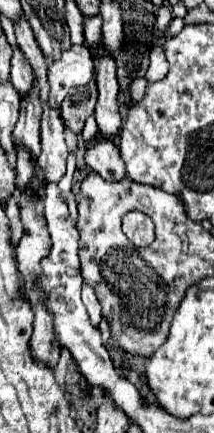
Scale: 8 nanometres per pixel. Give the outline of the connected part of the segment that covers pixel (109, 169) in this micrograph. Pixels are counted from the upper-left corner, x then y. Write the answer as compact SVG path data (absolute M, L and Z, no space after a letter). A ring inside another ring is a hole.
M98 139L86 151L86 163L106 181L118 181L126 177L126 165L122 163L118 147L110 139Z

